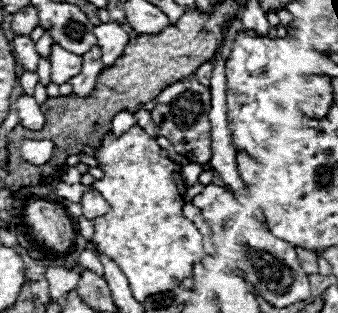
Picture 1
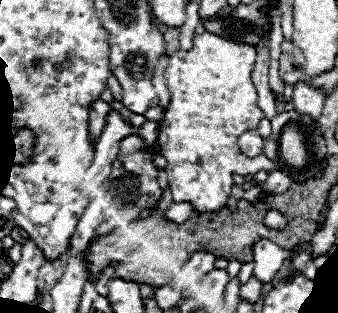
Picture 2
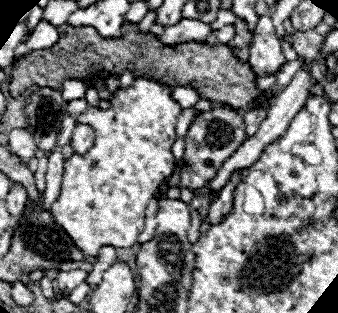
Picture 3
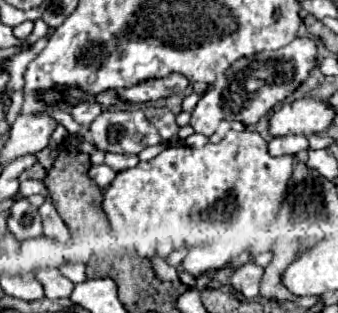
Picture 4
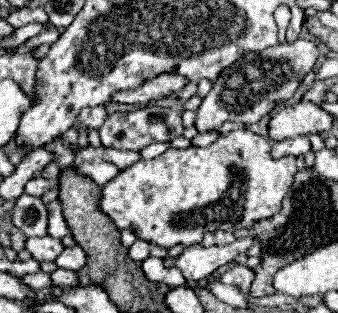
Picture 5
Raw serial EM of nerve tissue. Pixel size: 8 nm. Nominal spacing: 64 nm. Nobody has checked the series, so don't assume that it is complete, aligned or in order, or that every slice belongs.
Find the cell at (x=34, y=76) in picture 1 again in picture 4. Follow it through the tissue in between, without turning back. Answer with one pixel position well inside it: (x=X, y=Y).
(x=56, y=286)

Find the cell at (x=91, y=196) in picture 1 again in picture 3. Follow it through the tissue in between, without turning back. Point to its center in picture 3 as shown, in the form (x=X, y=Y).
(x=81, y=138)

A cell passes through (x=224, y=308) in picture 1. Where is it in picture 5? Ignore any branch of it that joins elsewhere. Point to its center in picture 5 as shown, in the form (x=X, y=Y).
(x=305, y=118)

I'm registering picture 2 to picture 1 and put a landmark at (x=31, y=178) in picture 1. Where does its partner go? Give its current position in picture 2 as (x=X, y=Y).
(x=294, y=197)

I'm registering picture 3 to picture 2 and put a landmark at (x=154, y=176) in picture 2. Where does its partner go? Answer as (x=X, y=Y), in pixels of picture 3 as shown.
(x=187, y=138)

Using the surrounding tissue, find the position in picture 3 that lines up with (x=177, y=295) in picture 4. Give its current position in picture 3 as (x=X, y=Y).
(x=58, y=73)

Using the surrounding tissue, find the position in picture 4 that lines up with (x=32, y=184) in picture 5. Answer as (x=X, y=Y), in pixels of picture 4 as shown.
(x=27, y=184)

